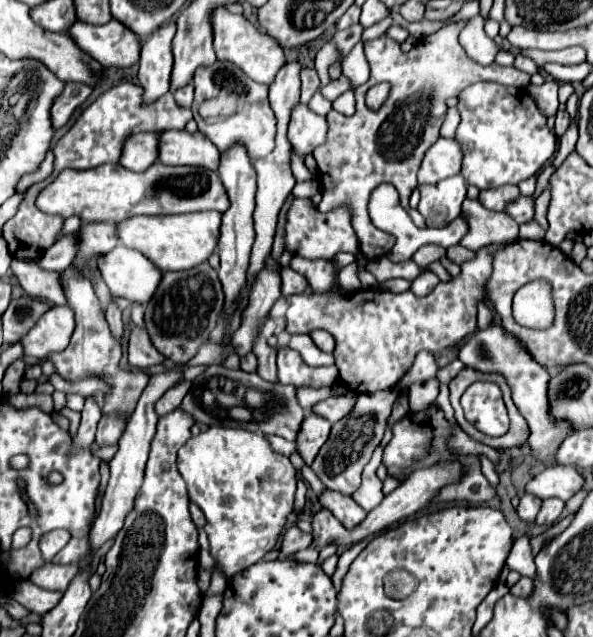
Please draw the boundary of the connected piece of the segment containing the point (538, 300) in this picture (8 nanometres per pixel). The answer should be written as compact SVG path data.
M543 279L521 287L513 297L513 317L519 325L529 329L547 329L555 319L555 305L547 301L551 287Z

